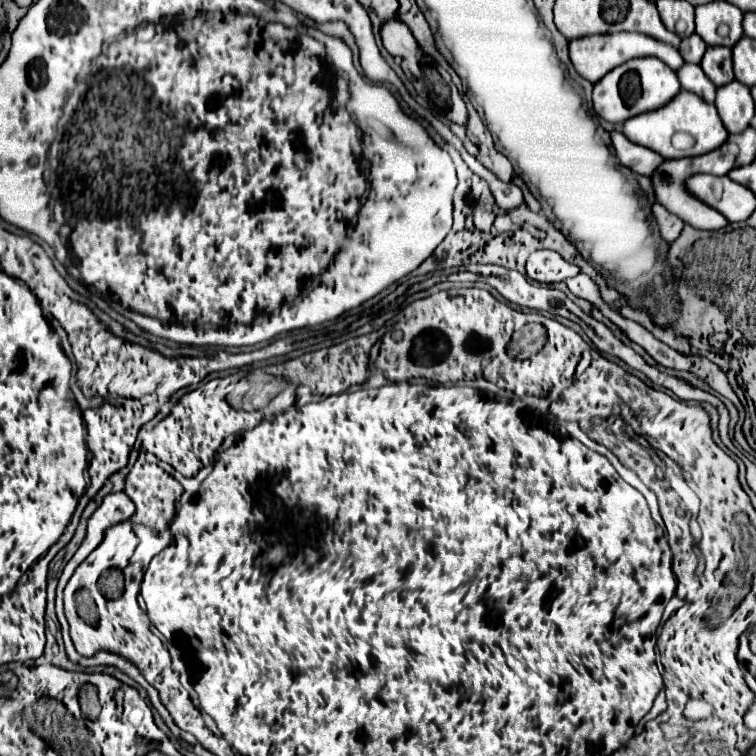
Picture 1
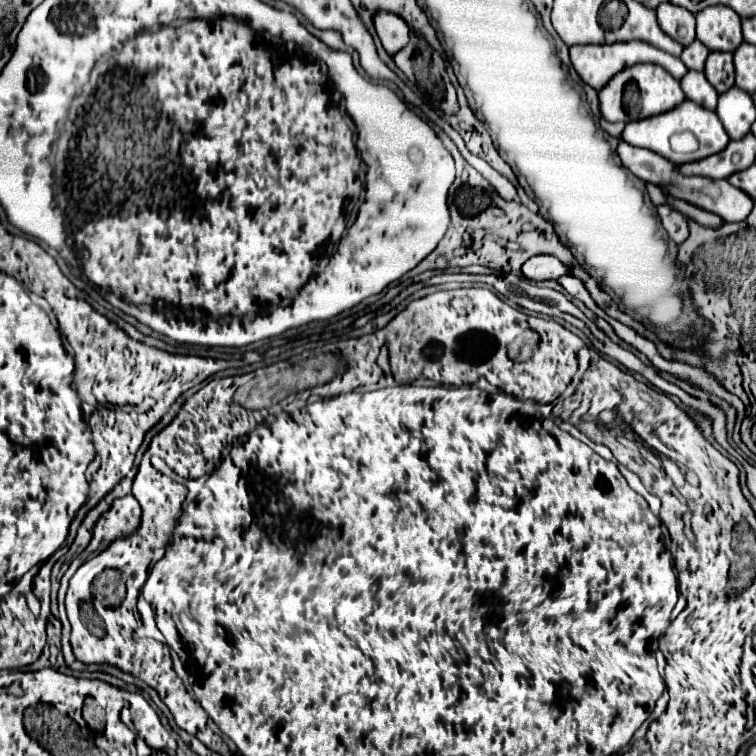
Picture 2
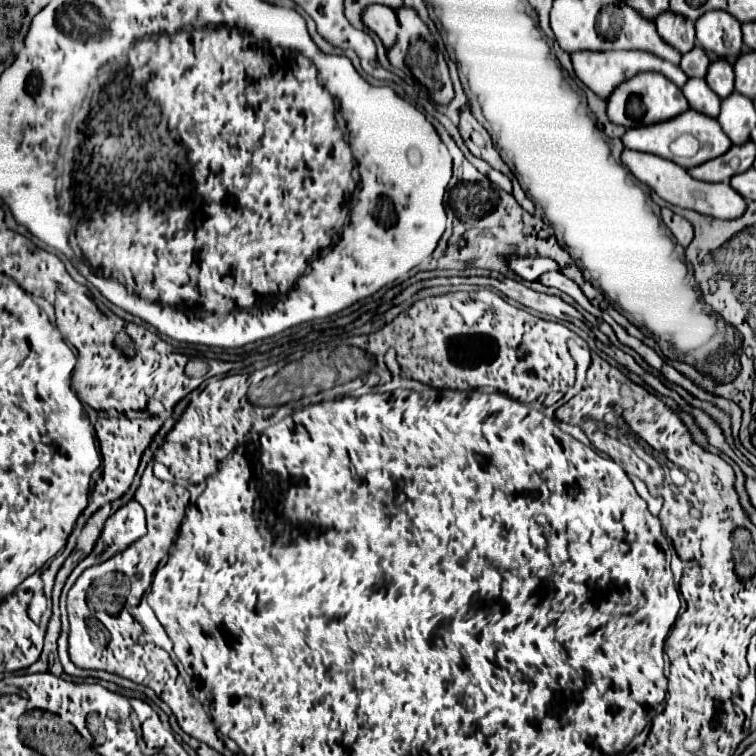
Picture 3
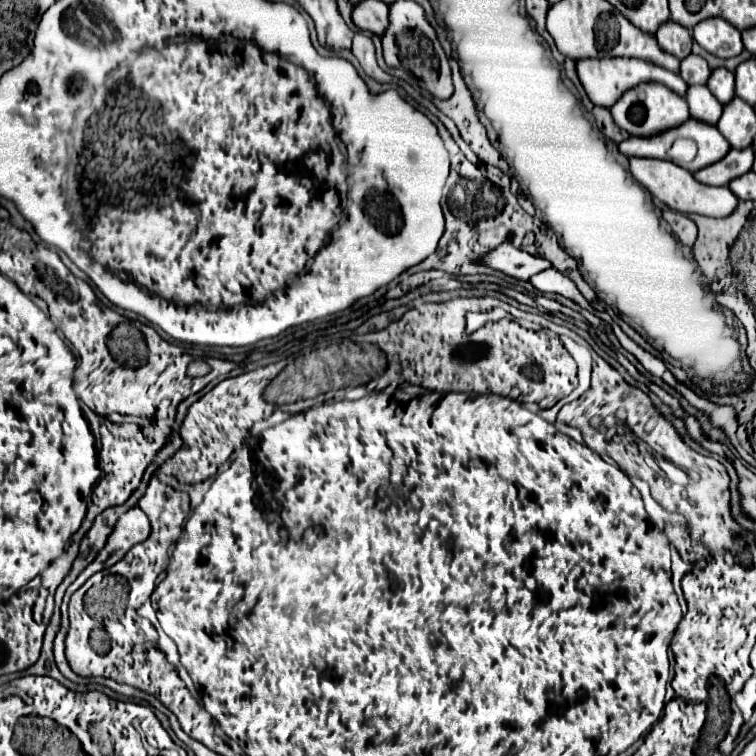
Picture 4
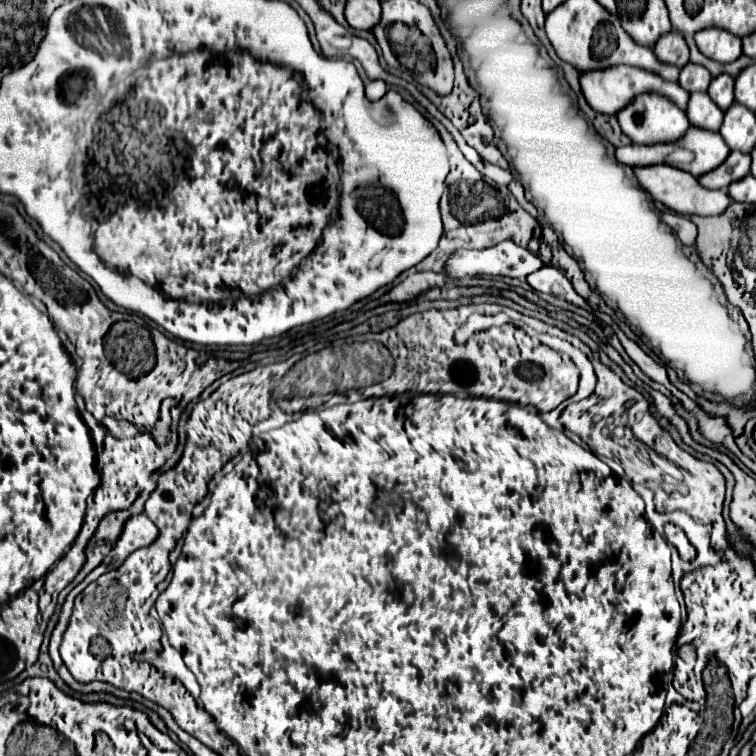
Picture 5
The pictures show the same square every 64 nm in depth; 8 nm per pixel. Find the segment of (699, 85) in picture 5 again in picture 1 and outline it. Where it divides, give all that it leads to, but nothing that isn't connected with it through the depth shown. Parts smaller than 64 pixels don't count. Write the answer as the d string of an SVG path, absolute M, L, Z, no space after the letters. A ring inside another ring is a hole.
M692 34L688 40L682 40L682 44L680 44L680 54L682 54L684 62L700 64L704 52L706 52L706 44L704 44L704 40L700 40L700 36L696 36L696 34Z

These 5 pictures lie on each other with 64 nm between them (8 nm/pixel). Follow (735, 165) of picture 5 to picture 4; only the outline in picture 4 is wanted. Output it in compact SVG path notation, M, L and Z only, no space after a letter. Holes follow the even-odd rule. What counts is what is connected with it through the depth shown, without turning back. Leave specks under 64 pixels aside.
M730 150L718 164L712 164L700 172L694 174L694 178L702 184L712 184L712 186L728 186L730 180L746 174L752 168L754 160L754 150Z

